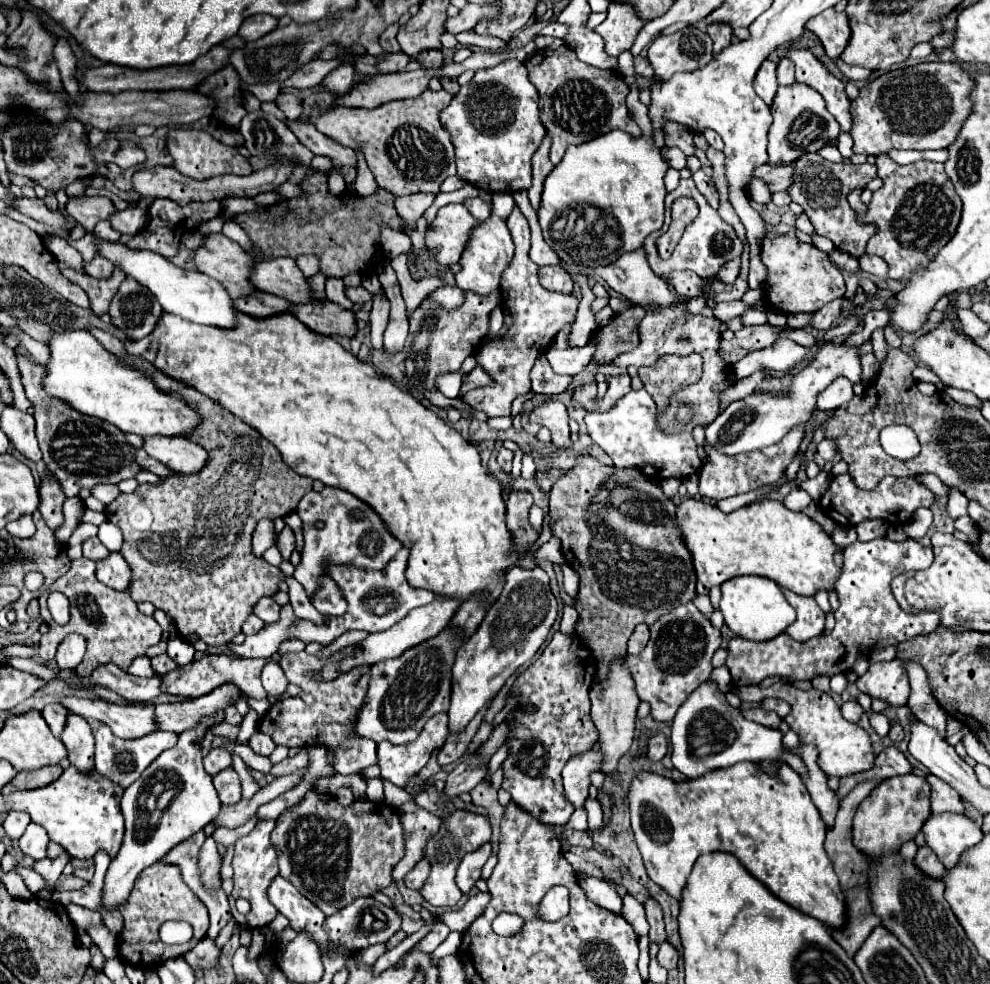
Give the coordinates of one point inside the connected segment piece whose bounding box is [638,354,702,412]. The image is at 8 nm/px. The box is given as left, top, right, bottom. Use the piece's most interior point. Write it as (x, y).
(668, 374)

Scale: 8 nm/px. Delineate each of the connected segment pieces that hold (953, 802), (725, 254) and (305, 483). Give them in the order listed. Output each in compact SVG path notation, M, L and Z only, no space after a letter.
M928 776L928 782L932 786L932 814L942 814L942 812L954 812L954 814L964 814L964 802L956 790L952 790L944 780L936 776Z
M688 178L688 180L680 180L678 190L667 193L664 200L664 219L669 219L669 217L671 217L671 205L673 201L682 198L683 196L690 196L690 198L696 200L696 204L698 204L698 208L700 208L700 214L698 214L698 218L696 218L696 220L684 230L684 236L682 236L680 244L676 246L676 250L672 252L672 256L670 256L668 260L658 258L656 246L652 244L652 240L654 240L652 236L646 238L646 242L644 242L644 252L646 252L646 258L648 258L648 262L650 262L650 268L656 270L658 276L660 276L662 272L670 272L670 270L692 270L692 272L696 272L698 276L708 278L708 276L716 274L718 268L720 268L722 264L726 264L728 260L740 256L740 252L742 252L742 244L740 244L740 240L738 240L734 228L732 228L730 224L726 224L726 222L720 218L720 214L718 214L708 202L706 202L706 198L698 192L698 188L696 188L696 184L694 184L692 178Z
M176 382L176 392L188 402L200 402L198 412L202 414L202 424L196 428L196 434L204 436L218 432L218 436L228 436L228 440L222 438L222 450L216 444L218 440L212 440L212 460L198 474L174 474L164 478L160 486L142 484L134 494L120 494L106 506L106 518L120 526L124 534L120 554L134 572L130 586L132 600L148 600L164 610L186 642L202 640L208 646L222 646L240 634L240 626L252 614L254 602L264 596L274 596L278 582L284 580L284 574L276 566L270 566L264 558L258 558L252 552L250 540L258 520L282 518L288 512L294 512L300 498L312 490L312 478L300 476L288 468L280 452L266 438L198 390Z

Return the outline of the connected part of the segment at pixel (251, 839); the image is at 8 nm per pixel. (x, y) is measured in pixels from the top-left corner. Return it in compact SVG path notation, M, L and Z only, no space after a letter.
M260 820L256 824L256 828L242 836L238 842L236 842L236 852L234 852L234 890L232 890L232 896L234 898L246 898L250 902L250 912L246 914L246 922L252 930L258 930L258 928L264 928L268 926L278 910L272 906L272 902L268 900L268 886L272 882L272 878L276 878L278 874L278 854L270 842L270 834L276 826L276 820Z

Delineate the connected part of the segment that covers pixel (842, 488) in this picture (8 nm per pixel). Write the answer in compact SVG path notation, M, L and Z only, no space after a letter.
M844 474L844 476L832 478L830 488L820 498L820 508L828 518L832 518L840 526L856 526L856 524L860 524L864 520L872 520L872 518L886 520L890 526L904 526L912 520L912 516L918 508L928 508L932 502L934 502L934 494L928 488L924 488L922 484L918 484L914 478L888 476L878 482L876 490L862 492L854 486L850 474Z

